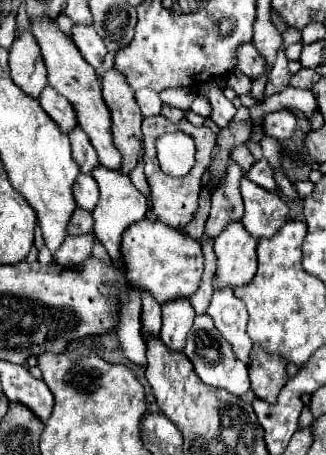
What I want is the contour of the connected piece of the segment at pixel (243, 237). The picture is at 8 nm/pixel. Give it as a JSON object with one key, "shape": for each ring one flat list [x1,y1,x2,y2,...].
{"shape":[[231,222,213,244,217,256,215,280,219,288,237,288,253,280,257,272,257,240,241,222]]}

